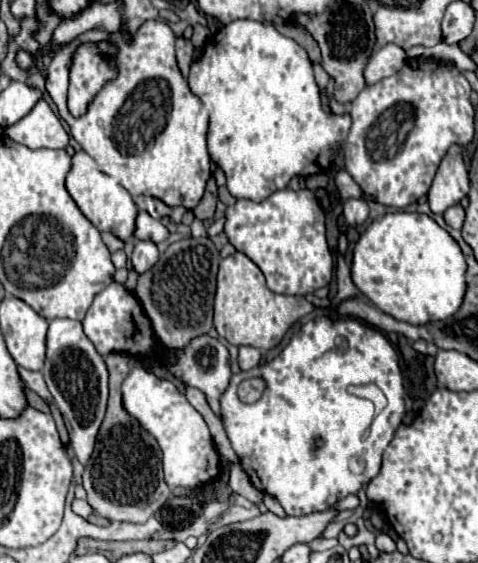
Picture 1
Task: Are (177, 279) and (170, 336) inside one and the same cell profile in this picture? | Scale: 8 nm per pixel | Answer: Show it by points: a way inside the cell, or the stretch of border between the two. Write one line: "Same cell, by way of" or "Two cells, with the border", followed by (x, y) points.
Same cell, by way of (175, 308)

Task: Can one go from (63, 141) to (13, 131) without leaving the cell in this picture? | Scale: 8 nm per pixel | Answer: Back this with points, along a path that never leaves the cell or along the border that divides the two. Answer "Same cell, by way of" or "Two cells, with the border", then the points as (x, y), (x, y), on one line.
Same cell, by way of (53, 143), (28, 130)

